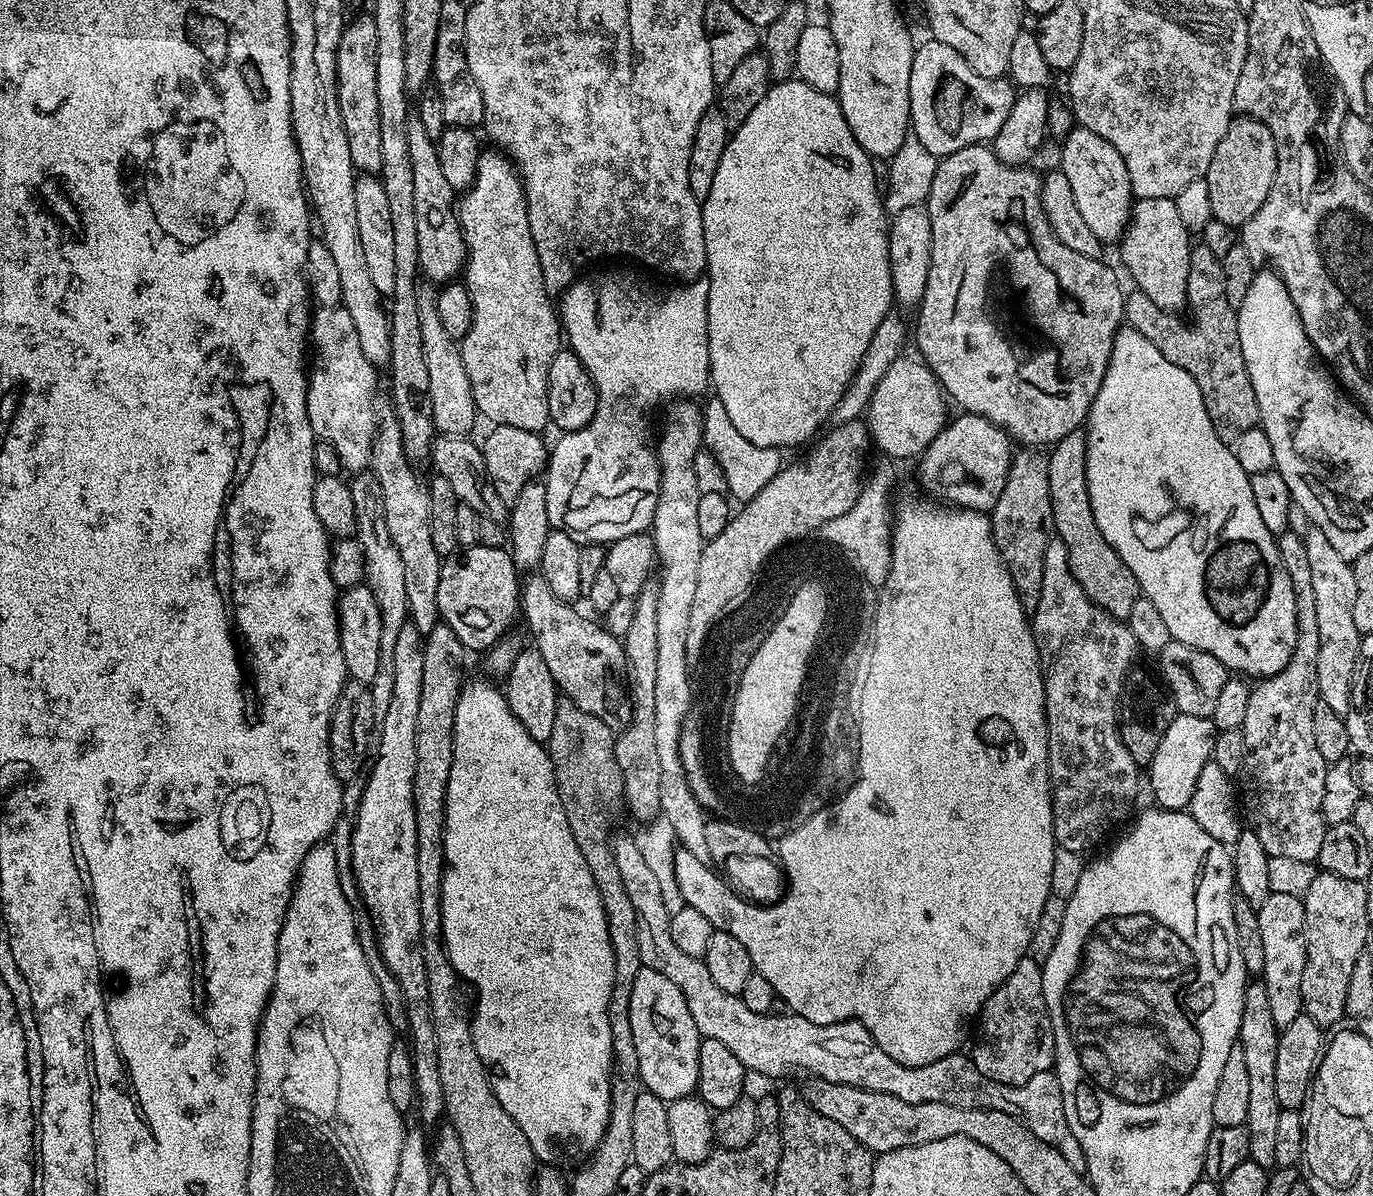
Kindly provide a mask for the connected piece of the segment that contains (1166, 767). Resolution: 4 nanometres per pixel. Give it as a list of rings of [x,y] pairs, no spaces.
[[[1180,713],[1173,717],[1158,744],[1157,753],[1148,765],[1148,777],[1159,807],[1176,811],[1189,807],[1194,788],[1197,787],[1198,776],[1203,766],[1211,761],[1216,733],[1211,717]]]

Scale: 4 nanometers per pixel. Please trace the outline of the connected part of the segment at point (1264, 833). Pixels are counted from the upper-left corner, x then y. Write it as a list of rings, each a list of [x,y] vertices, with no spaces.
[[[1290,531],[1283,532],[1277,539],[1278,554],[1282,558],[1282,566],[1290,578],[1290,586],[1294,590],[1294,614],[1296,615],[1296,641],[1294,642],[1294,654],[1290,654],[1290,662],[1278,670],[1278,674],[1265,676],[1259,681],[1257,688],[1253,687],[1250,691],[1250,702],[1246,702],[1246,718],[1242,729],[1246,738],[1246,762],[1244,770],[1238,780],[1238,788],[1242,793],[1242,816],[1246,821],[1247,827],[1258,834],[1258,839],[1262,846],[1268,851],[1269,857],[1294,858],[1295,861],[1316,862],[1319,861],[1320,851],[1322,850],[1322,838],[1326,834],[1329,825],[1324,822],[1322,814],[1322,793],[1326,790],[1326,774],[1330,765],[1322,758],[1322,753],[1318,751],[1318,745],[1314,743],[1314,710],[1318,703],[1320,691],[1318,690],[1318,601],[1314,598],[1314,577],[1310,574],[1310,558],[1306,555],[1306,542],[1303,536],[1294,534]]]

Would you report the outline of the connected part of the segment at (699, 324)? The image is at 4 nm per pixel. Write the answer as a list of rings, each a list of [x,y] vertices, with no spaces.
[[[584,276],[572,281],[558,300],[558,319],[562,325],[563,335],[570,351],[580,359],[582,366],[590,374],[596,387],[596,409],[594,418],[586,426],[573,432],[565,432],[560,441],[550,448],[546,465],[546,502],[553,529],[568,532],[585,544],[609,545],[618,538],[626,538],[626,534],[646,532],[652,527],[654,510],[658,506],[660,493],[660,459],[656,456],[654,447],[654,432],[652,428],[652,411],[660,404],[660,399],[671,401],[673,398],[696,398],[696,395],[710,384],[710,369],[708,367],[708,281],[704,278],[692,278],[681,288],[672,288],[669,292],[651,292],[640,284],[631,284],[628,280],[619,280],[616,276]]]

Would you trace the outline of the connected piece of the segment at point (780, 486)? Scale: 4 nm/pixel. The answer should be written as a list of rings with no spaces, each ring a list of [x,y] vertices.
[[[859,418],[831,428],[826,436],[821,435],[807,449],[809,452],[805,460],[797,464],[785,463],[776,477],[747,501],[741,512],[739,509],[733,515],[726,530],[722,530],[718,538],[705,543],[698,562],[698,587],[694,590],[694,602],[690,602],[690,626],[686,630],[689,661],[701,659],[712,629],[731,612],[742,607],[752,595],[761,575],[760,567],[768,559],[772,560],[785,546],[811,537],[811,532],[819,533],[824,524],[841,517],[854,506],[869,463],[868,426]]]

